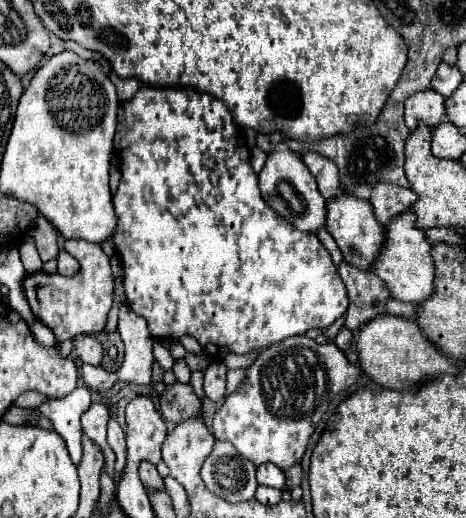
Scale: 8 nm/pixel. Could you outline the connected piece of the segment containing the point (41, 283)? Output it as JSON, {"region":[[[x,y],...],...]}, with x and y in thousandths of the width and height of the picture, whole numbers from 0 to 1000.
{"region":[[[142,461],[137,481],[167,500],[172,523],[159,535],[99,531],[90,523],[64,527],[52,539],[52,566],[69,593],[77,616],[103,627],[129,658],[146,658],[167,643],[215,643],[223,639],[232,600],[245,585],[245,539],[236,527],[236,508],[210,469],[193,469],[180,461]]]}

